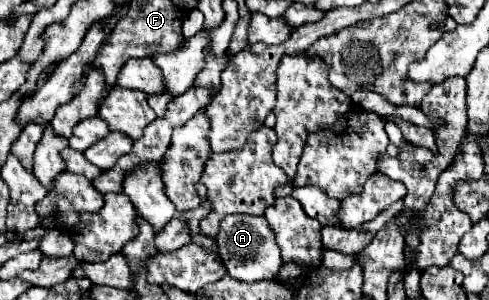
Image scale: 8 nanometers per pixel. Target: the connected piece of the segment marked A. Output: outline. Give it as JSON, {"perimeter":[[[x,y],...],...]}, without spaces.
{"perimeter":[[[247,214],[225,216],[219,224],[215,244],[221,260],[229,270],[229,276],[241,282],[257,282],[257,278],[273,278],[273,274],[277,274],[277,270],[283,264],[281,250],[273,238],[273,230],[265,220],[265,216],[247,216]]]}

